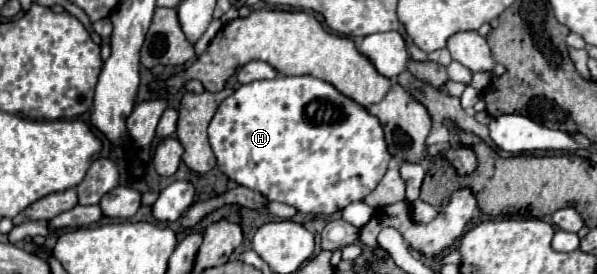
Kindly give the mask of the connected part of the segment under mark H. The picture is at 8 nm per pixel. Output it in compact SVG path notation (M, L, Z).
M277 76L243 84L217 108L209 124L209 144L219 170L237 184L261 192L269 200L287 202L305 214L319 216L363 200L379 184L391 160L379 120L331 84L313 76Z

